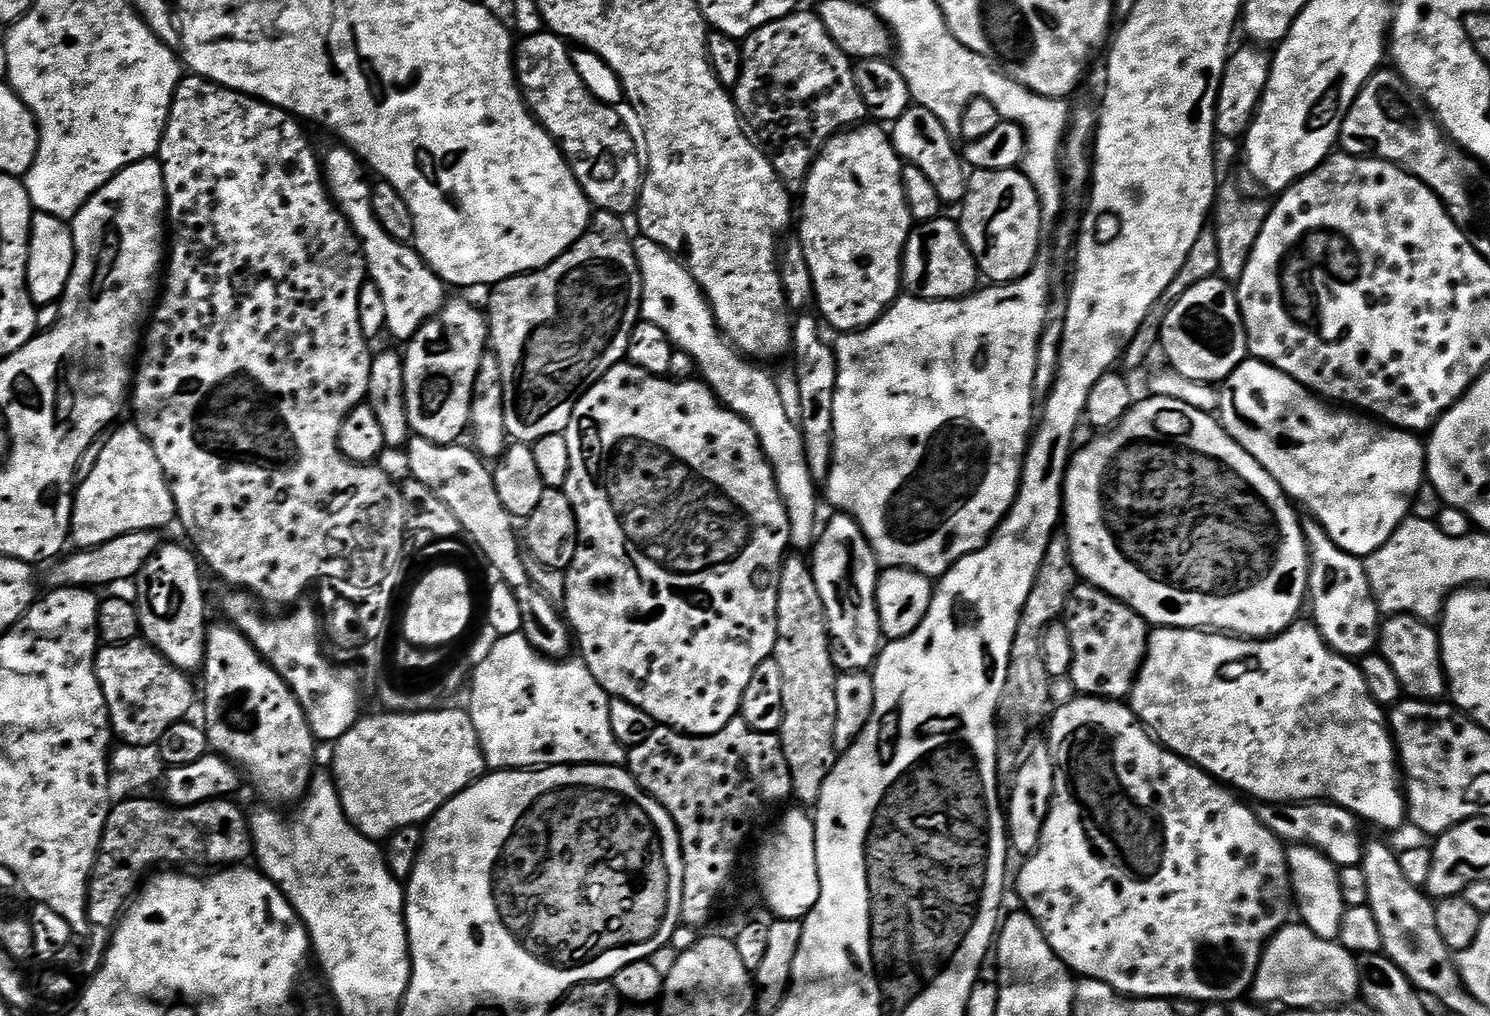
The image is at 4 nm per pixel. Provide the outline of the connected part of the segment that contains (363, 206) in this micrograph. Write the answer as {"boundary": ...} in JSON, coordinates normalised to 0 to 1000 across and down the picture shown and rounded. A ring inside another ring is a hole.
{"boundary":[[[230,149],[223,150],[220,155],[217,155],[216,168],[220,188],[236,221],[238,235],[243,241],[246,271],[249,279],[254,281],[256,297],[259,300],[260,326],[264,327],[269,337],[273,337],[287,315],[290,314],[298,302],[299,281],[292,268],[288,266],[279,243],[262,234],[259,226],[256,226],[252,212],[250,210],[250,181],[244,174],[245,162],[238,150]]]}

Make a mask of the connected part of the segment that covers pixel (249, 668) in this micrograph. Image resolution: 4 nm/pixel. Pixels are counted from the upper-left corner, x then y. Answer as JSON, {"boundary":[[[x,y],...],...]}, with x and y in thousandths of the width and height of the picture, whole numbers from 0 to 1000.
{"boundary":[[[148,612],[139,619],[137,628],[137,681],[136,677],[136,693],[137,689],[137,709],[136,716],[140,723],[140,737],[146,744],[156,749],[159,757],[162,758],[164,765],[169,767],[169,772],[178,783],[183,793],[196,793],[203,784],[207,771],[209,768],[212,748],[213,729],[209,723],[205,711],[205,703],[197,687],[195,675],[180,653],[174,647],[173,640],[159,618],[152,612]]]}

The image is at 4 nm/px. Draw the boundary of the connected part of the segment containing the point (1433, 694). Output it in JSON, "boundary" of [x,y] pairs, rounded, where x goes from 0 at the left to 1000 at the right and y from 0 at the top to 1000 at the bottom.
{"boundary":[[[932,606],[926,616],[925,641],[928,648],[930,648],[930,652],[933,652],[936,663],[938,663],[938,671],[941,671],[943,686],[964,691],[968,686],[966,684],[972,681],[972,667],[969,664],[966,643],[966,624],[959,611],[952,610],[950,606]]]}

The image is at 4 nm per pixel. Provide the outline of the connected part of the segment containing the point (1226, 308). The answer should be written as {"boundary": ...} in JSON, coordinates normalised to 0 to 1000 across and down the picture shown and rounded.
{"boundary":[[[807,276],[787,298],[779,326],[778,342],[784,349],[786,365],[804,377],[818,379],[834,355],[838,353],[838,330],[832,308],[830,284],[823,276]]]}

